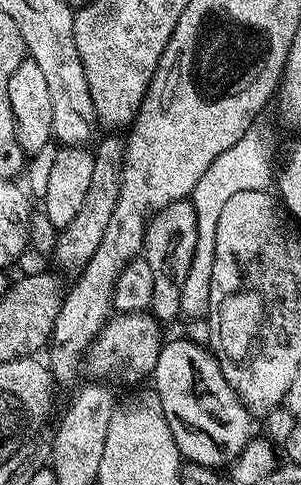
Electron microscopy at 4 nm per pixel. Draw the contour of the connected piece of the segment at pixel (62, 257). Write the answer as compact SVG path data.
M107 135L107 138L100 143L99 150L94 150L93 176L89 181L89 191L86 192L81 209L72 223L60 230L57 237L53 261L56 261L63 270L71 273L70 275L82 272L91 261L115 211L116 201L119 198L119 181L126 158L124 138L115 136L119 135Z

